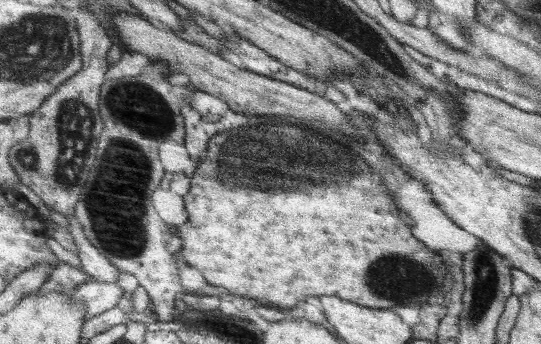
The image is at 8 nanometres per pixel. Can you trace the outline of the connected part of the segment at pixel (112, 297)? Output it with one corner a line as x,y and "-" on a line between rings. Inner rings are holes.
88,280
73,289
72,296
77,303
85,303
88,308
87,318
93,318
119,304
124,291
118,283

